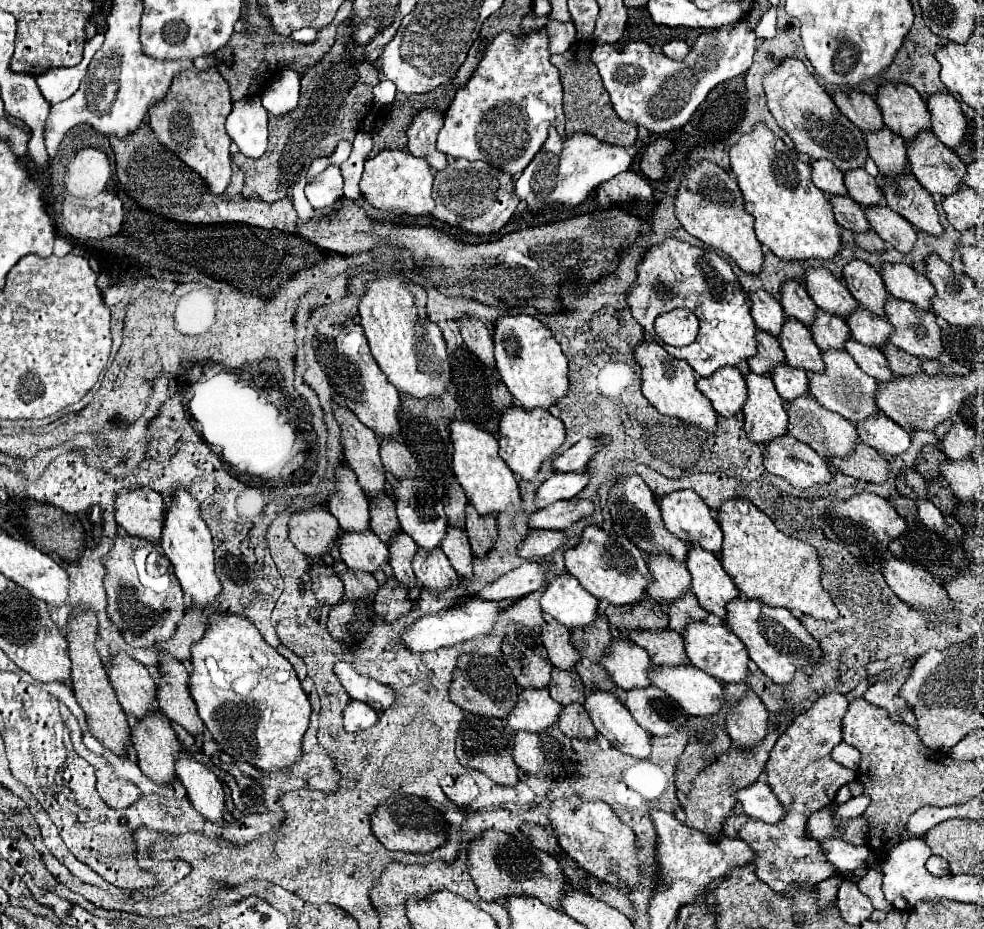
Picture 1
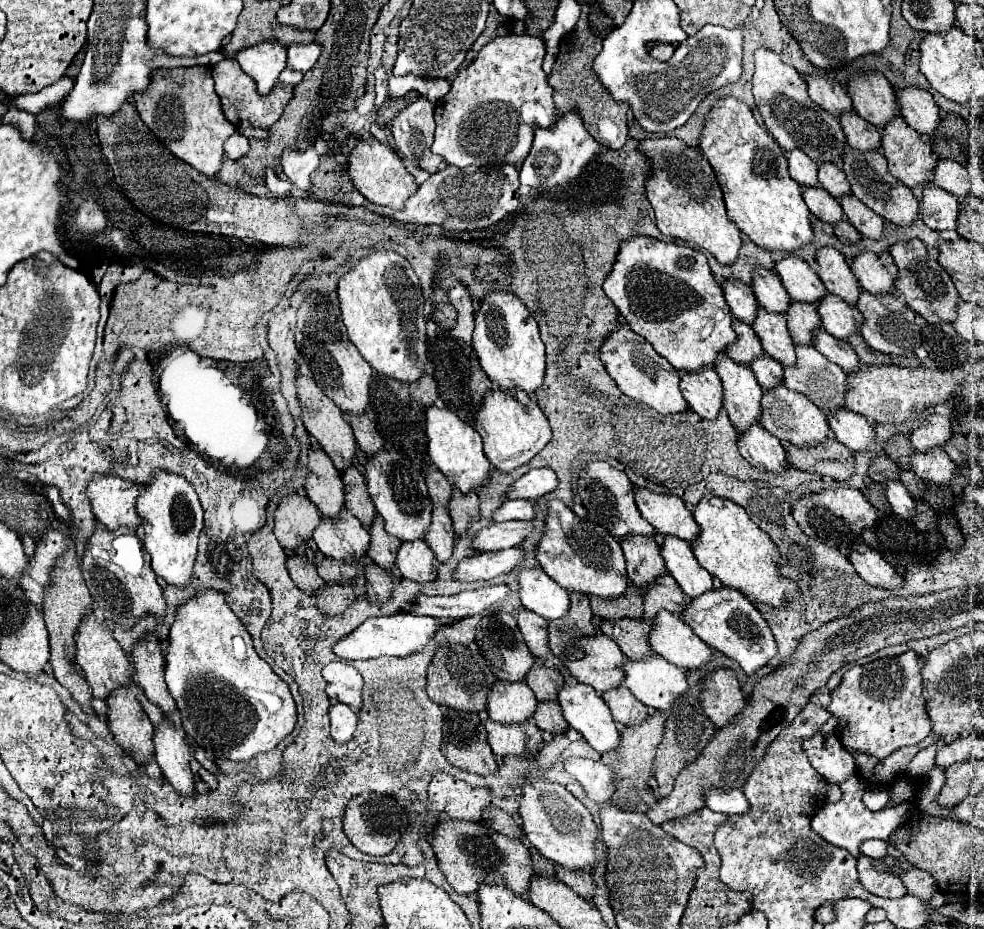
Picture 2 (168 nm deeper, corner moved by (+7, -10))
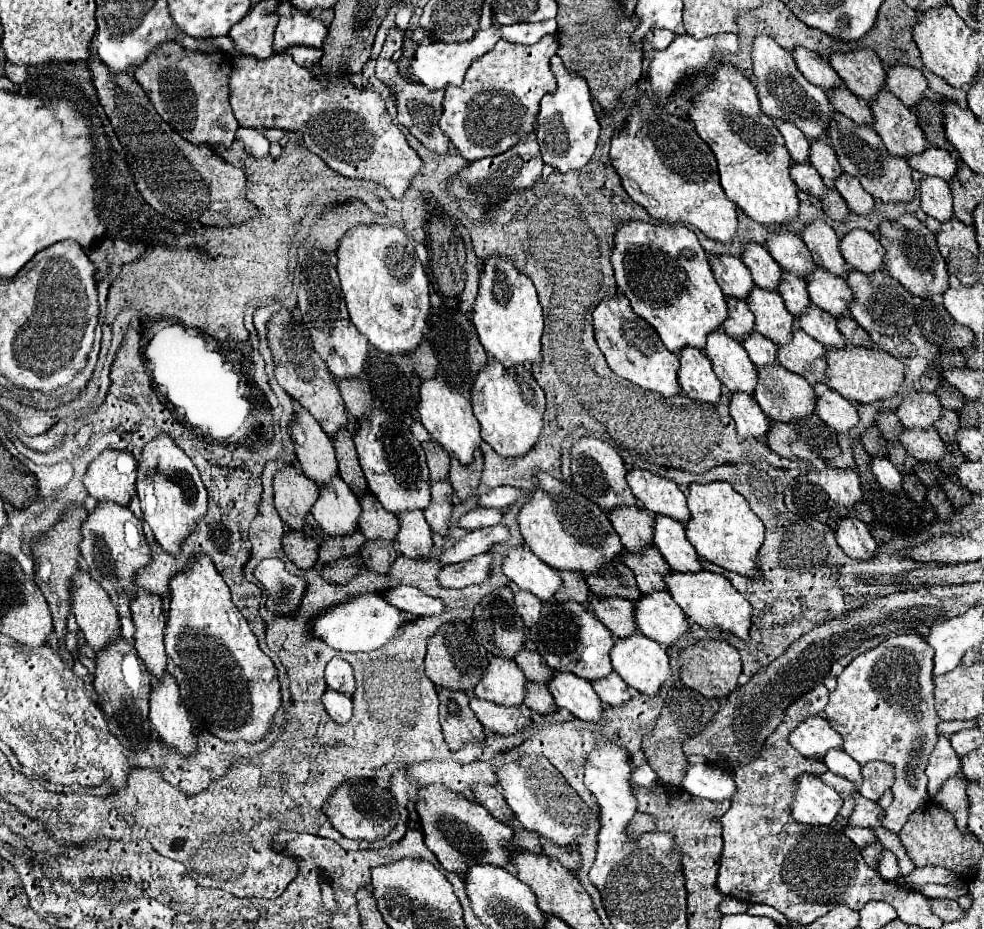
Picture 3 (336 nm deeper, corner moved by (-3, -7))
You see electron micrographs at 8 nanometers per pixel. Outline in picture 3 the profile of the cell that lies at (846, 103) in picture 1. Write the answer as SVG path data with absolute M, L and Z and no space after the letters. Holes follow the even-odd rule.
M797 47L793 51L793 59L795 59L799 71L803 73L803 77L809 83L813 83L813 85L817 85L817 87L821 87L825 91L843 87L841 77L835 73L835 69L821 55L817 55L817 53L809 51L809 49L803 49L803 47L799 49Z

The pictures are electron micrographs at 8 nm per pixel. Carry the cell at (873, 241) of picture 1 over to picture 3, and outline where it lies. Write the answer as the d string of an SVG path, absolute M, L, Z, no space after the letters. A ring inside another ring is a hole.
M833 187L829 189L827 199L823 199L821 203L823 203L823 211L825 211L831 219L845 221L845 219L849 217L849 207L847 207L847 203L843 201L843 197L841 197Z

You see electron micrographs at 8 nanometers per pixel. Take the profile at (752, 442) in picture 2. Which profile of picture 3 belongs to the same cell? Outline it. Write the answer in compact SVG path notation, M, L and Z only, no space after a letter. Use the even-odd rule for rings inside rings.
M735 393L731 399L731 417L737 423L737 433L743 439L765 439L771 429L771 421L761 413L755 399L747 393Z

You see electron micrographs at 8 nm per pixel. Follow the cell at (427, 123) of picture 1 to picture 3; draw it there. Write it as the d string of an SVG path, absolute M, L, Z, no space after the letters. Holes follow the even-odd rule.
M393 29L389 35L387 35L387 41L385 41L385 45L383 45L383 51L381 51L381 55L379 55L379 59L377 59L377 77L383 81L383 83L387 83L393 91L395 91L395 97L397 97L397 111L399 111L399 123L401 125L405 125L407 129L409 129L409 133L415 137L415 139L419 139L419 143L421 145L425 145L429 151L433 151L433 153L447 153L449 151L449 139L443 135L443 131L439 129L439 119L441 119L441 113L443 113L443 105L441 105L441 101L443 101L443 95L445 95L445 91L441 89L441 91L431 91L431 89L427 89L425 85L421 85L421 83L411 83L411 81L407 81L407 79L403 79L399 73L397 73L397 65L391 61L391 55L397 51L397 49L401 49L401 45L403 45L403 31L401 29Z

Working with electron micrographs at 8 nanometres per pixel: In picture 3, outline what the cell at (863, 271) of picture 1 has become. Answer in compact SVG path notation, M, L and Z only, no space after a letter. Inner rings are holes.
M823 221L811 223L801 237L819 267L827 269L837 277L847 277L849 269L839 249L839 237L827 223Z

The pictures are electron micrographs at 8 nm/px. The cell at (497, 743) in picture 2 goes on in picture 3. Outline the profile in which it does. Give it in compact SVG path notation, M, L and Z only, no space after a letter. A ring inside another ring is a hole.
M471 695L471 709L487 731L507 737L507 717L527 717L529 707L503 707Z

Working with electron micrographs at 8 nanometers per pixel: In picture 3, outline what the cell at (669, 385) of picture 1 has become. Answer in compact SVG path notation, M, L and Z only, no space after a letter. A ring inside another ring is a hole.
M623 293L613 297L605 297L593 311L593 327L599 349L603 351L607 365L617 377L623 377L643 389L657 391L663 397L675 397L681 393L681 385L677 379L679 357L661 343L655 329L637 317Z

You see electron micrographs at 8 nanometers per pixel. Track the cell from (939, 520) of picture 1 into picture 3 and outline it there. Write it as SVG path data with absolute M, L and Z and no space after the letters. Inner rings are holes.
M873 457L871 459L871 471L875 473L879 485L887 491L903 491L903 475L893 467L893 463L885 457Z

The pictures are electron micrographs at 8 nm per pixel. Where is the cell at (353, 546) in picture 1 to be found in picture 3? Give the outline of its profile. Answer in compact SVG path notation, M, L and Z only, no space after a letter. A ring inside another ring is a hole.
M335 477L327 487L321 487L319 499L311 509L315 521L329 537L347 537L357 531L361 505L353 491Z

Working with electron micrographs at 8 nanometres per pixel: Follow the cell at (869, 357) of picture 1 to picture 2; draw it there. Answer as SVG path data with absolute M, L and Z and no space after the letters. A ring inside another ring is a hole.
M819 328L819 330L813 332L813 346L825 358L829 358L837 366L841 366L845 372L853 372L853 370L859 368L859 358L855 354L855 350L845 340L839 340L839 338L831 336L823 328Z

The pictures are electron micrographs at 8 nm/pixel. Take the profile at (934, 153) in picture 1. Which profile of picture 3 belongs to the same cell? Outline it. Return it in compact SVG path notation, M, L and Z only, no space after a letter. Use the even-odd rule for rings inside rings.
M881 91L871 103L871 109L875 115L873 129L895 157L907 159L929 147L927 139L923 137L923 129L919 129L915 113L905 107L891 91Z

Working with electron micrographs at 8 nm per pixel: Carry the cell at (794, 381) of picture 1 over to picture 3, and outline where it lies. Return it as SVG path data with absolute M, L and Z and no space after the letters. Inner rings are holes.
M759 333L749 335L743 341L743 347L749 353L751 361L755 363L755 367L765 367L765 365L777 363L777 345L773 341L769 341L767 337L761 337Z

